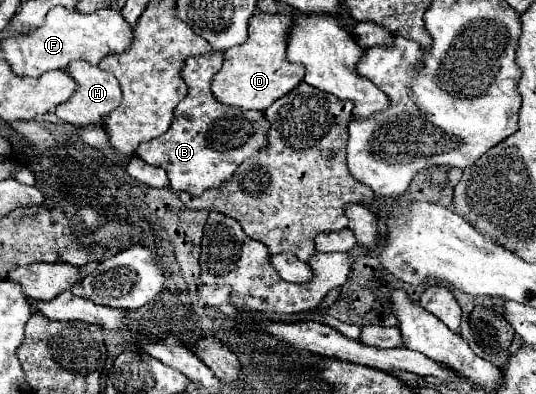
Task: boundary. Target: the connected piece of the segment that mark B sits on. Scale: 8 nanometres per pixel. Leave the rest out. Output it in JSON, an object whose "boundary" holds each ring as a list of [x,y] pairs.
{"boundary":[[[217,52],[191,56],[185,60],[181,76],[189,92],[175,108],[171,128],[165,134],[139,144],[141,148],[137,148],[139,158],[167,172],[169,188],[175,194],[189,192],[193,196],[201,196],[207,188],[221,186],[233,176],[243,160],[255,156],[267,142],[269,122],[265,120],[263,112],[225,106],[213,98],[209,84],[213,76],[221,70],[221,62],[223,56]]]}

